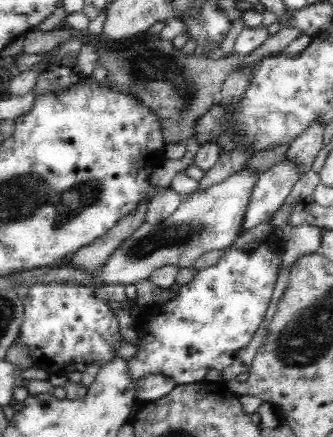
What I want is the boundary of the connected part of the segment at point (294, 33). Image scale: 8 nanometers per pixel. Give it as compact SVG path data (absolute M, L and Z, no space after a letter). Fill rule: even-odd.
M61 26L49 32L32 31L27 34L22 53L42 54L61 43L67 43L74 36L80 36L82 41L87 40L95 47L99 54L100 65L107 69L107 83L123 94L136 96L141 103L145 103L145 107L161 119L162 135L165 144L168 145L187 143L193 137L193 126L202 115L205 115L205 112L212 108L216 101L216 95L219 94L223 81L230 72L259 62L265 57L281 54L283 49L301 34L296 26L282 26L277 34L269 36L265 42L246 56L233 51L218 60L210 60L203 56L187 56L182 51L175 50L171 41L162 42L161 40L153 40L149 44L133 44L133 46L117 52L108 46L103 46L99 40L92 39L86 33L74 32Z

